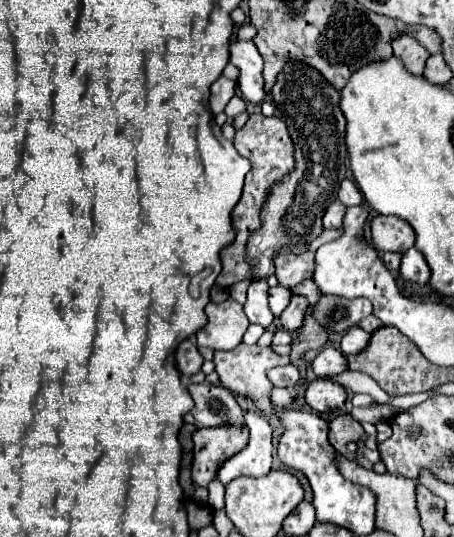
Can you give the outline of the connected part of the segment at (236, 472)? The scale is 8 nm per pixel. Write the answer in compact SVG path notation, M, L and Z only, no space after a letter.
M247 412L245 422L249 428L249 444L243 448L243 452L227 460L227 464L223 464L223 468L219 470L217 480L221 480L223 484L229 484L239 476L261 478L271 472L272 427L267 422L267 418L259 412Z

